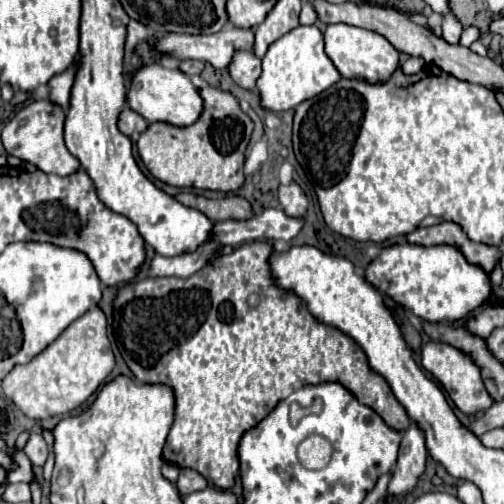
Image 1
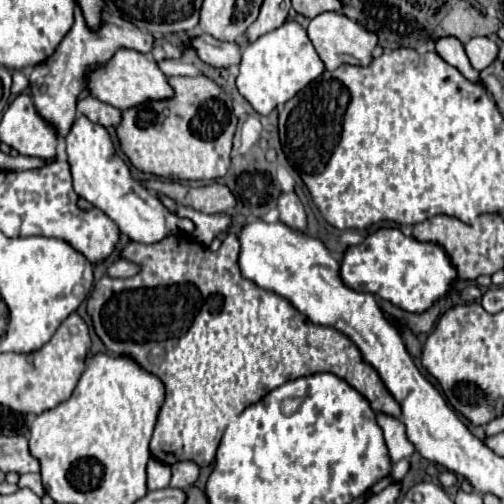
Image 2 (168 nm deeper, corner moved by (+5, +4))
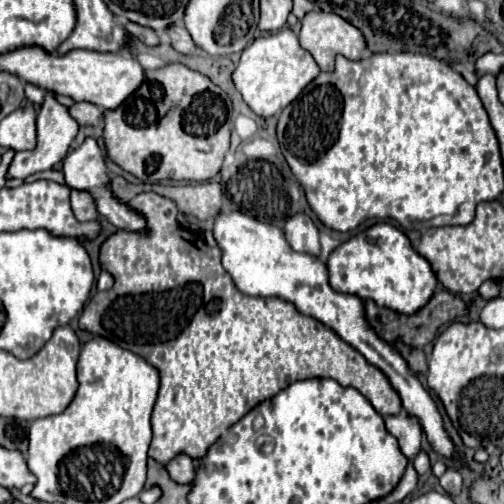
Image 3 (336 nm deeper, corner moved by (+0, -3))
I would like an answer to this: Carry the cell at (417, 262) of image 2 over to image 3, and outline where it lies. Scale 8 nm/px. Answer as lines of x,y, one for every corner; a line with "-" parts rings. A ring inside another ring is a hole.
376,224
366,232
356,234
328,258
330,286
342,294
354,294
362,300
374,300
376,304
400,314
416,314
434,296
438,278
430,262
420,256
406,234
392,224

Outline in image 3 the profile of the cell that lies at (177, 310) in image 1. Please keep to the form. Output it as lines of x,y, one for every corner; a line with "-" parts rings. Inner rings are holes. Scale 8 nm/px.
142,192
128,204
134,210
144,212
148,220
148,234
118,230
104,242
100,250
100,264
116,278
116,282
112,290
94,294
80,316
80,328
142,356
160,372
160,392
152,412
154,438
148,450
150,458
160,464
168,464
184,452
192,460
202,462
220,434
234,426
254,406
276,396
292,382
314,376
332,378
342,386
356,388
382,416
402,412
400,396
386,374
372,366
330,328
300,314
294,304
288,304
286,300
252,298
242,294
222,266
222,250
210,248
200,234
182,228
176,220
178,208
170,198
156,192

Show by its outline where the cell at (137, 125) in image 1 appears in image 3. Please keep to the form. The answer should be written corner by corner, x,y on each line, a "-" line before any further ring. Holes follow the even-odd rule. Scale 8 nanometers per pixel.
76,102
70,108
70,114
80,126
98,126
102,122
102,116
104,116
102,110
90,102

